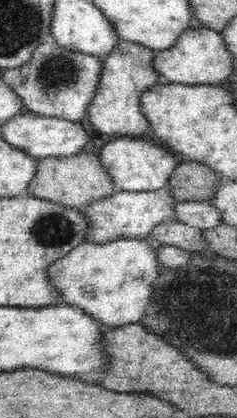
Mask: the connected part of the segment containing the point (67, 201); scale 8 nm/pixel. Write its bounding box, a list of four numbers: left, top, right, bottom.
[25,152,114,211]

